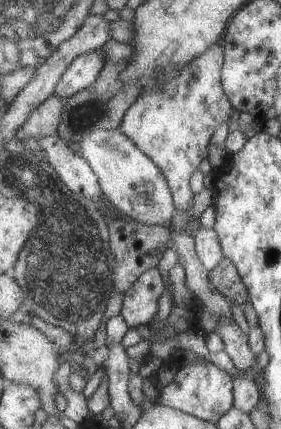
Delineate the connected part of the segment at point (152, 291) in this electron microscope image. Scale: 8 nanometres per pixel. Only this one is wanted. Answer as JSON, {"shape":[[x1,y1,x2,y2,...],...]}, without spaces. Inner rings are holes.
{"shape":[[155,266,148,268,134,282,134,286,124,292,118,314,125,318,131,327,146,325,158,314,164,291,157,268]]}

